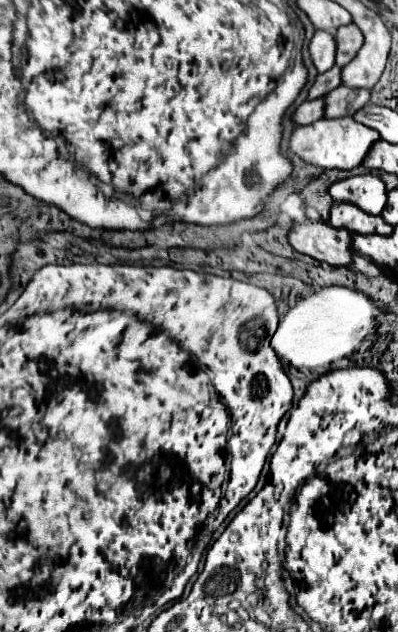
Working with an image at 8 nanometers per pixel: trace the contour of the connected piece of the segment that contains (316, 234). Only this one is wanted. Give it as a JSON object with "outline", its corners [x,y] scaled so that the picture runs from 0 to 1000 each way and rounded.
{"outline":[[[814,348],[774,354],[739,351],[724,364],[724,383],[744,399],[784,405],[829,421],[874,421],[884,415],[874,364],[839,361]]]}

